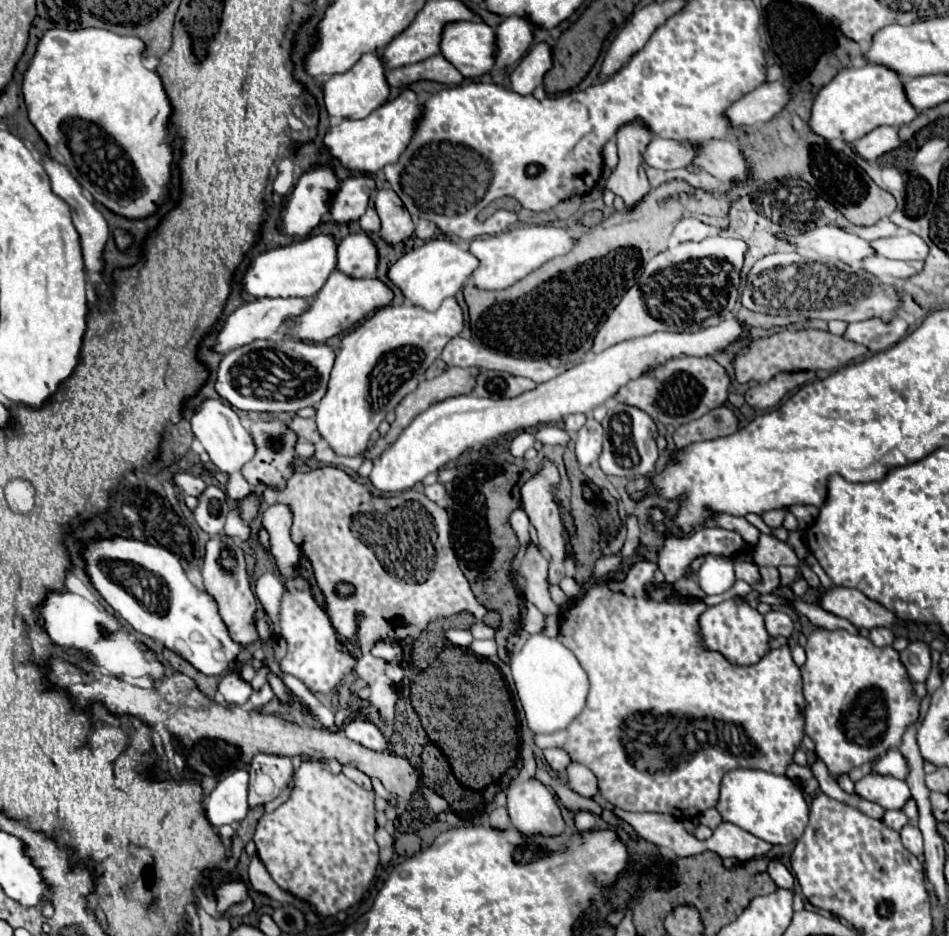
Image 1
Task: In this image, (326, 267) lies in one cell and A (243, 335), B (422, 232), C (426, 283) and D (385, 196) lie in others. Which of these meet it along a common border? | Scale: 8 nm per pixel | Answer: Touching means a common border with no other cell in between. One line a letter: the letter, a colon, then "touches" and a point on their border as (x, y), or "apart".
A: touches (279, 297)
B: apart
C: apart
D: apart

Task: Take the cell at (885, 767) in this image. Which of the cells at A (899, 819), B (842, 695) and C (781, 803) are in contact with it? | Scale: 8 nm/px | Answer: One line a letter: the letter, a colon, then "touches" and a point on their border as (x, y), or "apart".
A: apart
B: touches (887, 750)
C: apart

